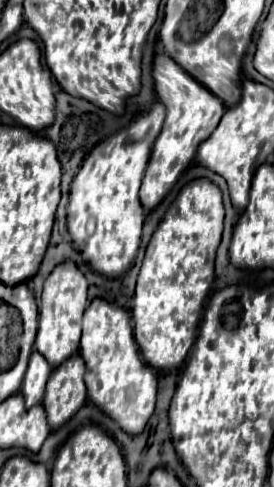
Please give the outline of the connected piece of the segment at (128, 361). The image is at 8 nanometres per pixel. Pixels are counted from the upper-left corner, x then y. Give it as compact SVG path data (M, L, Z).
M102 298L92 300L82 320L80 356L86 364L84 382L88 390L88 400L98 406L104 414L108 414L114 422L118 422L118 426L126 434L142 434L150 416L154 414L158 378L156 370L148 368L138 356L130 316L126 314L126 310Z

